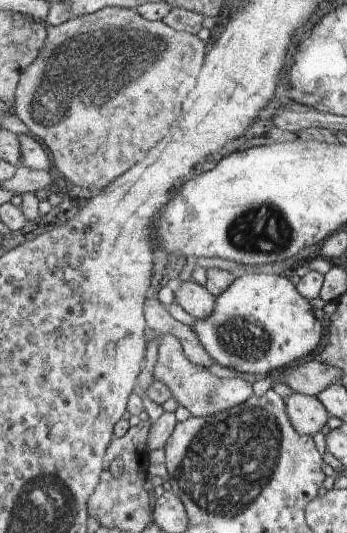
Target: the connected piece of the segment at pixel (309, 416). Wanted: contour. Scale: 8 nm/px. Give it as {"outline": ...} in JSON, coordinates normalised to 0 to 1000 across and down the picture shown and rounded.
{"outline":[[[839,734],[816,750],[824,782],[865,816],[902,818],[948,782],[908,743]]]}

